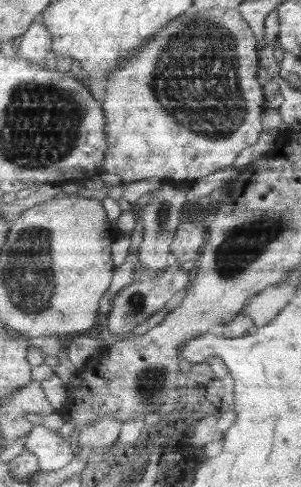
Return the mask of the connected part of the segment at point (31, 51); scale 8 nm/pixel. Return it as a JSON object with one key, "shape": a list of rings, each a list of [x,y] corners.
{"shape":[[[35,23],[29,33],[22,39],[23,43],[17,53],[20,57],[27,57],[30,61],[47,65],[47,55],[54,50],[53,34],[49,32],[47,24]]]}

